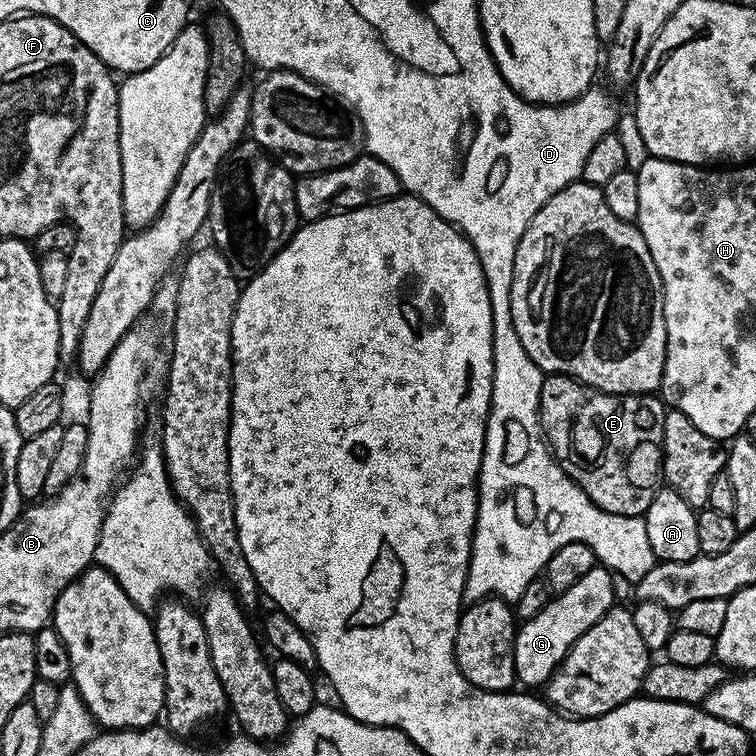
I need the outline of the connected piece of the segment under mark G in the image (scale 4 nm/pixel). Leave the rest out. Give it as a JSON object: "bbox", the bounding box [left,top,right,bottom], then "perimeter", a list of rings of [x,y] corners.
{"bbox":[514,566,616,690],"perimeter":[[[603,566],[594,567],[590,574],[578,578],[578,582],[570,586],[570,590],[555,593],[538,614],[517,627],[514,666],[516,679],[521,685],[529,684],[524,686],[536,690],[547,684],[556,667],[574,646],[574,642],[578,642],[578,638],[582,638],[582,634],[586,634],[586,630],[590,630],[590,626],[594,626],[594,622],[598,622],[602,614],[612,609],[615,601],[612,599],[616,596],[612,589],[612,580],[614,581],[614,576],[609,569]]]}

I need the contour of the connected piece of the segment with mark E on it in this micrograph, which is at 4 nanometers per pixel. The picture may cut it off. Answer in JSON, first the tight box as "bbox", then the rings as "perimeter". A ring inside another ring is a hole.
{"bbox":[540,375,666,516],"perimeter":[[[549,375],[540,391],[540,431],[556,461],[563,472],[577,484],[589,498],[604,512],[615,516],[643,516],[650,506],[654,494],[662,484],[662,461],[664,459],[664,414],[666,405],[659,395],[645,394],[643,396],[612,396],[608,392],[597,392],[572,379],[570,376]]]}

